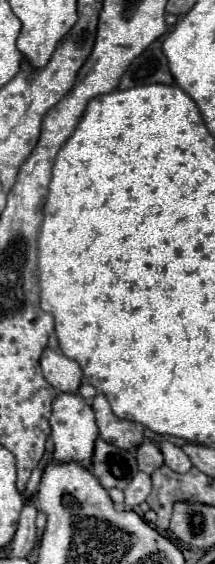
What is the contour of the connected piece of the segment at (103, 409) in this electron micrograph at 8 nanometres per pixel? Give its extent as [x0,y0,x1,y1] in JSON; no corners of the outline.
[92,395,142,449]

